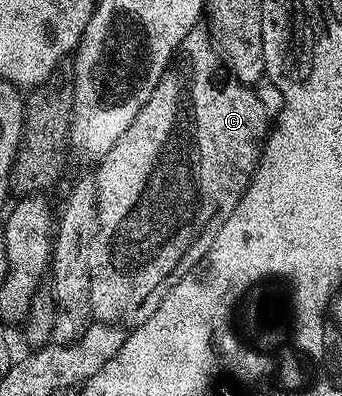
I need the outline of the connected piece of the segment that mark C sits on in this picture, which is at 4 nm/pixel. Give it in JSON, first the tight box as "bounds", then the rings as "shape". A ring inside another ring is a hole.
{"bounds":[88,27,268,327],"shape":[[[195,27],[180,43],[160,83],[132,119],[132,127],[97,162],[98,173],[93,179],[98,188],[98,230],[88,249],[95,322],[119,327],[143,325],[162,301],[164,286],[179,281],[202,263],[214,236],[250,186],[267,132],[268,116],[255,90],[228,72],[209,32]]]}

